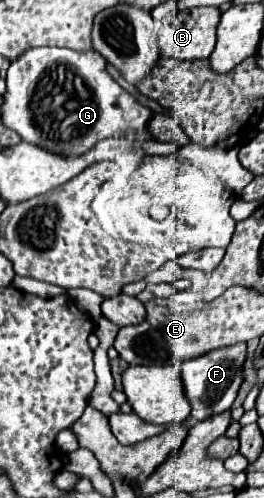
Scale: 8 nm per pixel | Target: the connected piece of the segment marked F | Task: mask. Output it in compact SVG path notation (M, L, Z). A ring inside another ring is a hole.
M245 344L217 348L209 354L203 354L201 358L193 358L189 362L183 362L183 376L181 378L183 378L183 388L187 390L187 398L191 402L191 418L205 420L205 418L211 418L211 416L217 416L221 412L231 410L231 404L233 404L237 390L241 386L241 366L245 360L245 348L247 348ZM191 390L193 390L193 394L199 394L201 398L205 398L205 402L207 402L205 416L201 414L199 404L195 402L195 396L191 396Z

